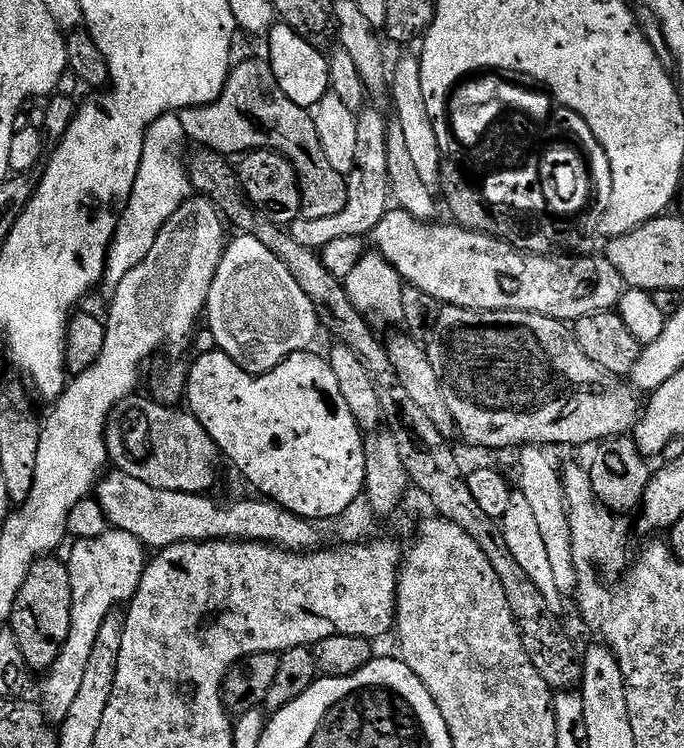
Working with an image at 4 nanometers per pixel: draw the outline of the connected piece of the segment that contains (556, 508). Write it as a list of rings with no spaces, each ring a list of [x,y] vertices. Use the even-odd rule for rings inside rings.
[[[524,446],[519,449],[520,455],[520,484],[519,491],[523,492],[526,502],[538,521],[538,527],[546,546],[550,567],[561,597],[568,598],[575,593],[578,574],[574,570],[574,550],[572,549],[572,527],[568,521],[568,506],[564,502],[564,485],[562,472],[547,456],[545,449],[540,446]]]

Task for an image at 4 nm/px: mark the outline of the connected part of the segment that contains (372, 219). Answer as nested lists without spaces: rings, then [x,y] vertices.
[[[365,106],[359,112],[358,139],[354,150],[354,170],[347,177],[348,204],[337,216],[318,218],[317,220],[296,220],[290,225],[292,237],[301,246],[323,250],[330,242],[338,242],[338,238],[368,238],[376,231],[382,218],[390,211],[392,187],[388,173],[388,125],[389,121],[378,109]]]

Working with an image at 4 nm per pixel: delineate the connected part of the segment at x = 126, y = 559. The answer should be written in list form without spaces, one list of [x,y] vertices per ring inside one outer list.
[[[109,530],[98,538],[76,540],[73,545],[72,553],[66,556],[72,587],[70,634],[52,667],[43,673],[41,680],[44,681],[38,684],[38,703],[49,722],[62,722],[70,714],[70,705],[74,703],[74,698],[78,698],[82,677],[86,675],[86,665],[90,663],[90,654],[94,651],[98,630],[102,630],[102,622],[106,622],[108,615],[120,603],[123,605],[134,598],[146,563],[144,545],[129,532]]]

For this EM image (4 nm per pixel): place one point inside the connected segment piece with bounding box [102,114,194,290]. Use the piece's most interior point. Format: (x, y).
(163, 186)

